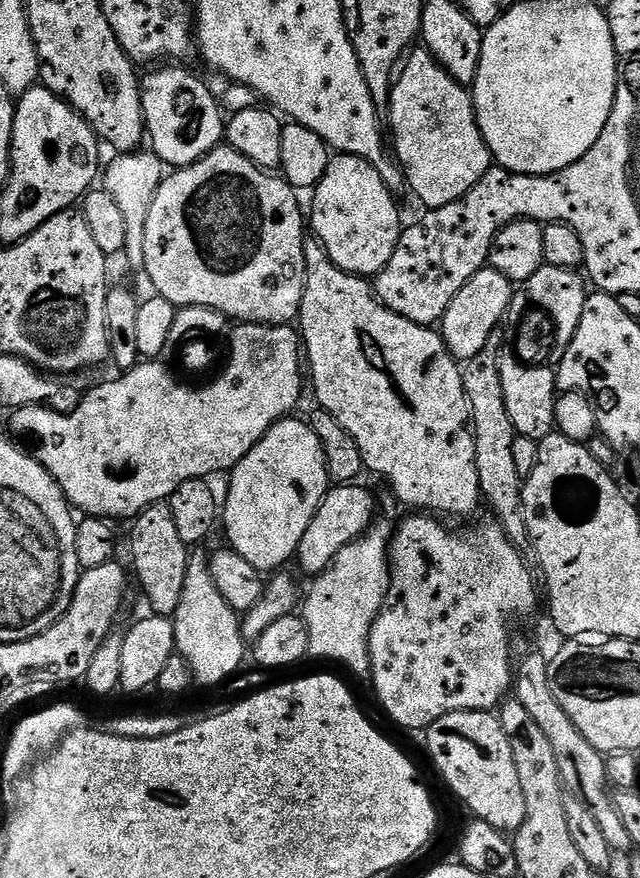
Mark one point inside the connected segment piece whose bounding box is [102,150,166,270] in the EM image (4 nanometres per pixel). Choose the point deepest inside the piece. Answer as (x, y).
(132, 180)

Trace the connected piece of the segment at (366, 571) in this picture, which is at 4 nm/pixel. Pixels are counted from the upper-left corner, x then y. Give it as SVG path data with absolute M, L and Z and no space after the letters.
M380 518L373 519L363 536L338 550L331 566L311 581L312 589L309 592L307 589L302 600L302 615L310 634L308 651L313 657L337 660L360 676L369 675L370 630L388 596L388 549L393 531L391 523L388 525Z

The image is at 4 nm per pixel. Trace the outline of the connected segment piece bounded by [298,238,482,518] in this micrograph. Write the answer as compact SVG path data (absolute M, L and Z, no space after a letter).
M315 238L305 239L304 257L308 263L308 277L304 283L302 306L298 317L298 328L302 333L302 344L306 349L306 368L310 373L310 388L316 391L316 400L321 409L338 418L338 426L342 426L358 442L358 450L362 454L365 469L376 476L381 476L392 487L392 492L408 507L408 510L419 510L424 514L444 516L468 516L476 507L481 507L482 497L478 482L478 466L476 465L476 437L470 427L468 399L464 393L464 373L461 365L450 354L443 336L435 327L410 322L410 318L402 318L402 314L394 314L382 301L376 299L374 288L363 276L353 276L343 272L328 257L324 245Z

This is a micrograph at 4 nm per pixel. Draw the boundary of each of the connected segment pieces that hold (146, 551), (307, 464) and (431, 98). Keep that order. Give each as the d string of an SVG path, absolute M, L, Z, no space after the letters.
M167 502L155 504L131 521L132 524L132 568L136 571L136 580L144 591L146 599L152 603L151 611L158 616L175 617L178 602L182 602L182 585L186 582L186 566L190 555L189 545L182 542L178 535L178 526L174 526L174 514Z
M297 418L280 420L259 440L234 467L228 480L228 497L222 500L222 528L227 547L233 552L242 554L250 566L254 566L261 574L272 574L283 569L288 559L295 557L300 550L302 534L314 522L314 514L318 514L318 506L328 495L330 481L326 470L326 454L322 450L322 442L318 442L318 434L314 434L311 423L304 424Z
M420 46L407 53L398 75L395 77L392 93L386 109L386 124L392 127L390 140L396 143L394 156L401 168L407 187L425 205L425 209L441 208L450 202L462 199L466 193L493 168L492 152L482 138L482 130L476 121L474 96L465 85L460 84L439 62L428 53L427 48Z

